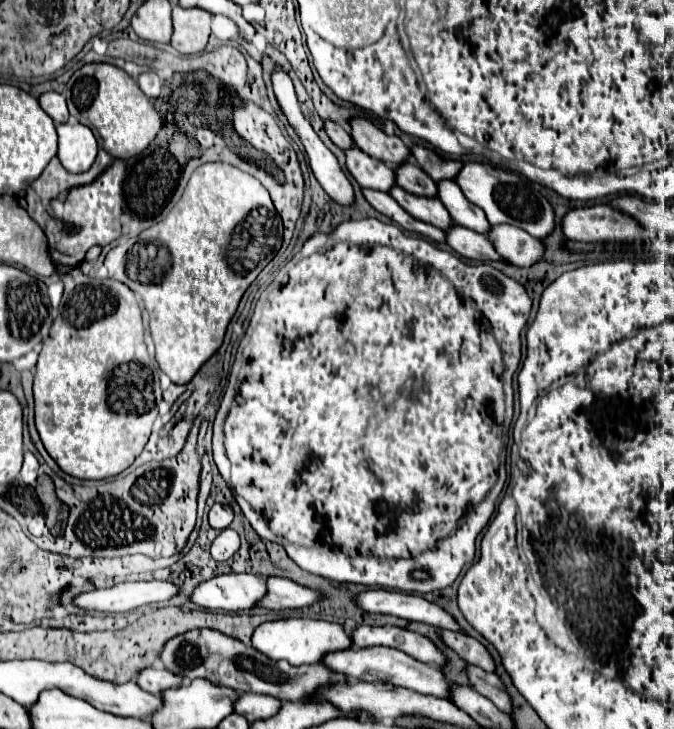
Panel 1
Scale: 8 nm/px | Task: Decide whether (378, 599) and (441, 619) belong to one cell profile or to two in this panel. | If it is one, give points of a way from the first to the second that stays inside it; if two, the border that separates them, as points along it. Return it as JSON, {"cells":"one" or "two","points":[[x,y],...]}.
{"cells":"one","points":[[410,610]]}

